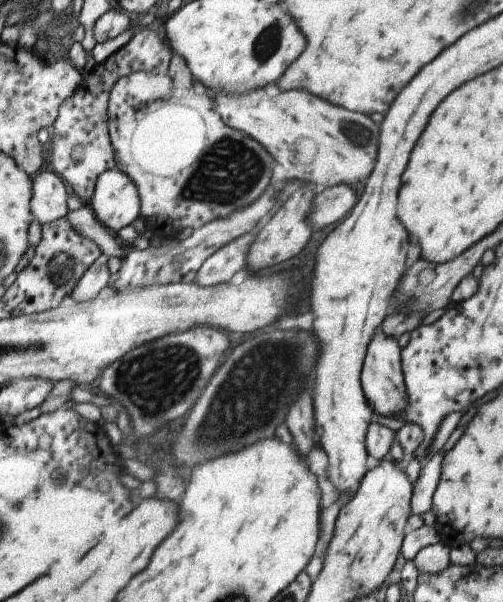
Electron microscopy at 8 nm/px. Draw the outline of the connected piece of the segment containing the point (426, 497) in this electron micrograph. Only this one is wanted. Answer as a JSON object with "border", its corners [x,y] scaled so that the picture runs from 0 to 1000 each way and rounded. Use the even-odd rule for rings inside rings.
{"border":[[[869,751],[865,757],[837,776],[833,791],[823,804],[825,814],[819,824],[821,855],[845,854],[845,850],[859,847],[863,824],[875,802],[885,756],[887,751],[881,754]]]}

